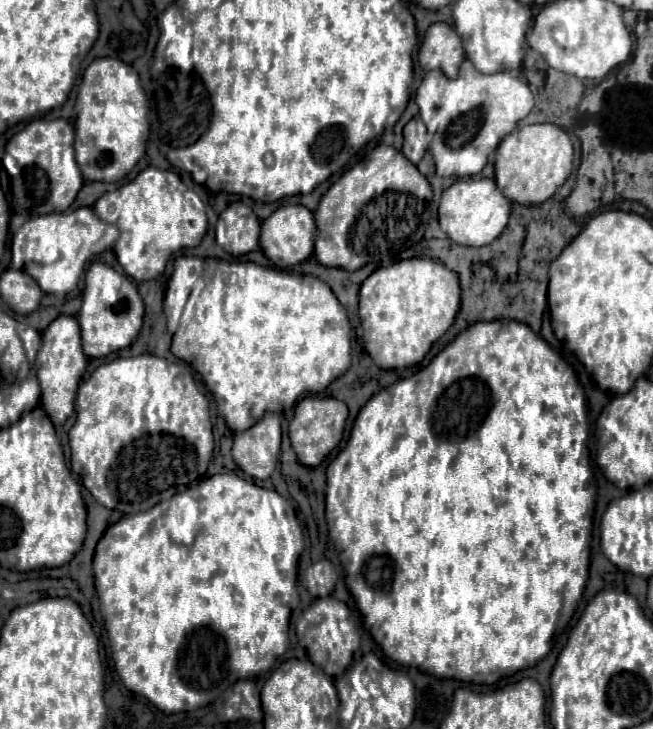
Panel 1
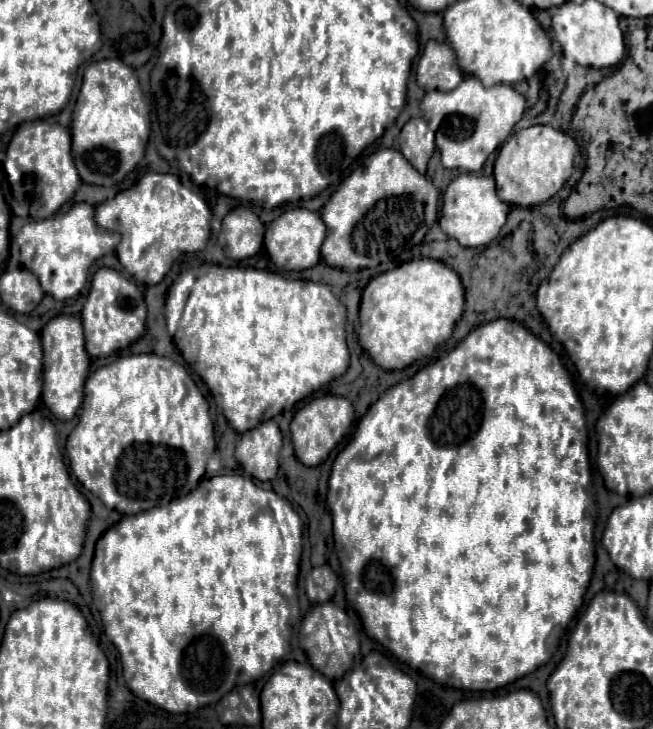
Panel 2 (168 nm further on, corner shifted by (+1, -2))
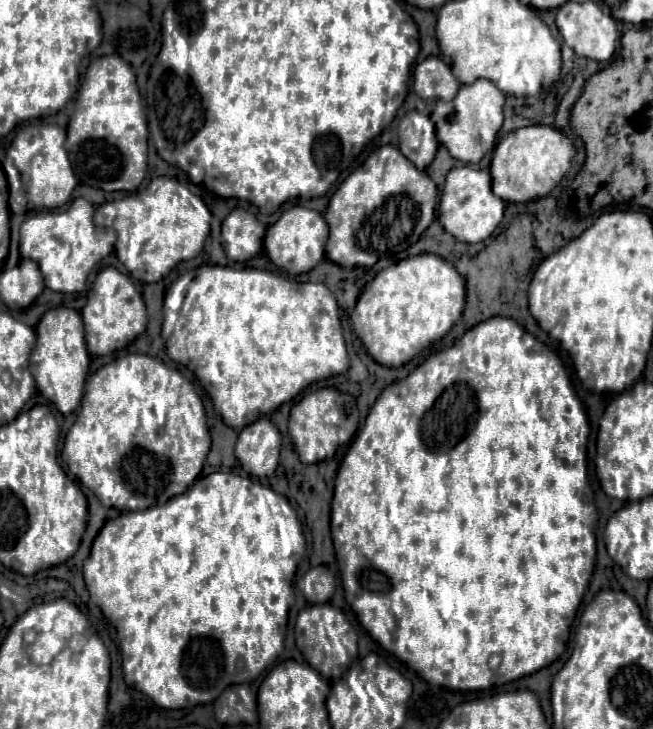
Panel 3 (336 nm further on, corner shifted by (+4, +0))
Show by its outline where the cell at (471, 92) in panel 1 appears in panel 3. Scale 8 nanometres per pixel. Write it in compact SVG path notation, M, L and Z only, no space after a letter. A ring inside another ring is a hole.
M477 79L471 85L461 85L453 101L437 101L431 113L437 139L449 149L455 159L461 159L465 163L479 163L481 157L495 145L497 131L503 125L503 107L505 95L489 79Z

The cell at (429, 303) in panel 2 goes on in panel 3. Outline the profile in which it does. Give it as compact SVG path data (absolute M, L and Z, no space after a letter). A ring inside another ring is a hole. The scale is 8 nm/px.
M421 253L379 271L359 295L351 321L355 333L377 363L401 367L417 357L427 345L443 339L459 321L463 307L465 279L439 255Z

